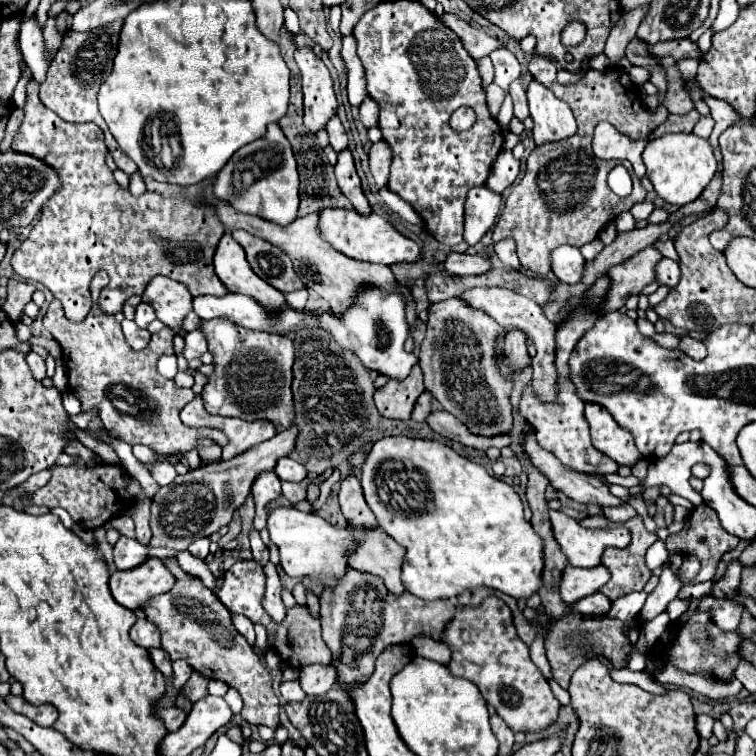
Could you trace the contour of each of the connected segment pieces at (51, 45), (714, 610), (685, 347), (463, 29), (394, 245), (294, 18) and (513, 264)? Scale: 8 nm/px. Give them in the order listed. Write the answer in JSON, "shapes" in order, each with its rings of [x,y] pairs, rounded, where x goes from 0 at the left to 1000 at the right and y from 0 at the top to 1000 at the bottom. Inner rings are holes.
{"shapes":[[[[65,22],[58,33],[58,57],[63,57],[63,67],[69,67],[69,75],[74,73],[74,65],[79,62],[83,46],[74,37],[73,24]]],[[[931,790],[921,808],[937,808],[939,819],[955,832],[955,835],[974,835],[984,803],[968,792],[947,792],[947,790]]],[[[910,443],[899,448],[897,462],[899,462],[899,464],[905,464],[905,470],[913,470],[913,472],[915,472],[915,475],[921,475],[921,478],[926,478],[926,475],[931,475],[931,472],[934,472],[934,456],[931,456],[929,451],[923,451],[923,448],[910,446]]],[[[590,17],[590,20],[585,20],[582,25],[585,25],[585,30],[587,30],[590,36],[595,36],[595,38],[608,49],[614,65],[616,65],[630,81],[638,78],[638,75],[646,75],[651,67],[656,67],[656,65],[661,65],[661,62],[669,62],[669,57],[661,54],[659,49],[648,49],[648,46],[640,44],[638,38],[627,38],[627,36],[619,33],[616,28],[606,25],[603,20]]],[[[431,276],[423,282],[423,306],[426,313],[450,335],[458,340],[487,345],[487,348],[503,348],[503,351],[521,351],[521,348],[553,348],[558,343],[558,332],[550,324],[550,319],[529,311],[508,287],[500,282],[492,282],[487,287],[474,284],[468,276]]],[[[378,11],[376,13],[376,24],[376,33],[386,45],[390,48],[402,45],[397,37],[396,25],[390,15],[388,15],[385,11]]],[[[667,316],[667,319],[656,321],[653,329],[656,329],[656,337],[661,340],[661,345],[664,345],[667,351],[672,351],[675,356],[688,358],[690,351],[688,351],[688,345],[685,345],[685,337],[683,337],[683,321],[680,321],[677,316]]]]}

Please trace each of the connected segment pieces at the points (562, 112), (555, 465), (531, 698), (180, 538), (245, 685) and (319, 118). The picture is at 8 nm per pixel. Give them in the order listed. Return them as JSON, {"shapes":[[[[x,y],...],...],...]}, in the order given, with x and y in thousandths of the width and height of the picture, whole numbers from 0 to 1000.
{"shapes":[[[[704,107],[698,115],[698,136],[706,157],[704,184],[709,192],[735,189],[762,176],[762,157],[754,142],[712,107]]],[[[701,570],[696,581],[696,599],[701,602],[706,618],[725,631],[728,642],[735,649],[743,649],[746,655],[751,655],[754,660],[767,665],[791,665],[794,671],[823,665],[817,657],[812,657],[804,649],[804,642],[791,636],[786,628],[757,623],[754,618],[746,618],[741,607],[733,607],[728,597],[720,597],[706,581],[706,570]]],[[[651,787],[640,792],[632,806],[606,806],[603,819],[590,829],[585,848],[598,858],[595,890],[630,903],[643,930],[656,938],[680,970],[712,970],[735,956],[741,930],[730,919],[725,901],[704,877],[698,856],[683,840],[677,811],[667,795]]],[[[384,565],[373,573],[365,573],[360,581],[328,594],[304,610],[278,612],[272,618],[249,623],[246,628],[235,628],[233,636],[222,644],[212,644],[206,657],[201,660],[201,724],[220,724],[228,729],[246,729],[254,716],[265,710],[280,710],[294,697],[307,689],[310,676],[325,663],[333,652],[333,639],[344,623],[362,623],[368,607],[381,604],[392,589],[392,565]]],[[[251,761],[233,766],[233,774],[222,784],[206,787],[188,803],[188,808],[193,811],[193,819],[198,819],[212,832],[214,858],[225,866],[228,874],[243,872],[265,893],[296,901],[302,909],[312,911],[323,927],[317,946],[331,959],[352,959],[357,964],[370,962],[370,930],[360,914],[357,888],[352,888],[349,877],[344,877],[347,872],[307,829],[304,808],[275,776],[270,776],[265,766]]],[[[392,65],[389,78],[397,89],[402,120],[402,165],[407,173],[421,176],[444,152],[447,136],[439,118],[439,104],[431,86],[415,73],[413,65]]]]}

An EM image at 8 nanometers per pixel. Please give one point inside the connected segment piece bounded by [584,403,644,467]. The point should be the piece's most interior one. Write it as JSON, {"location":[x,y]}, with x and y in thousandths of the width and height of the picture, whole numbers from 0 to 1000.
{"location":[803,578]}

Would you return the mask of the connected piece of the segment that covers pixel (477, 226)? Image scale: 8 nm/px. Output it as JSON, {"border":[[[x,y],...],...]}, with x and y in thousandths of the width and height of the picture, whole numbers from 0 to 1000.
{"border":[[[643,245],[627,247],[616,263],[616,295],[614,295],[614,319],[619,327],[635,321],[643,306],[653,298],[661,279],[661,258],[651,255]]]}

